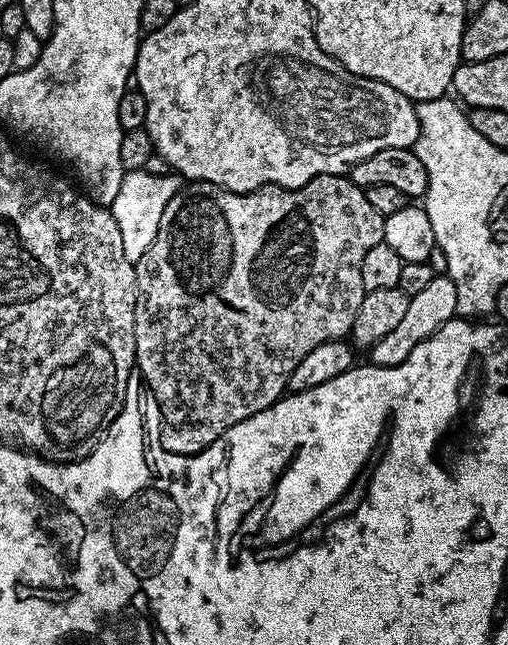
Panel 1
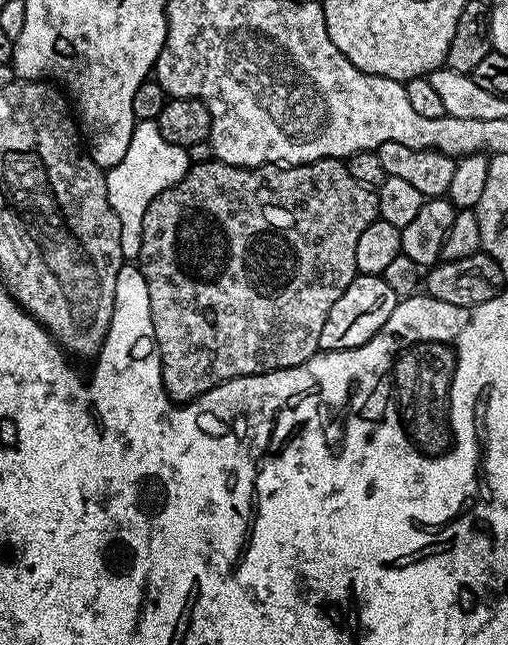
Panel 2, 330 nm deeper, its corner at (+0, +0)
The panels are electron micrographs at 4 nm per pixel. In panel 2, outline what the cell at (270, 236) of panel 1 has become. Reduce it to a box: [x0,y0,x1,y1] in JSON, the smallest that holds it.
[138,158,380,402]

